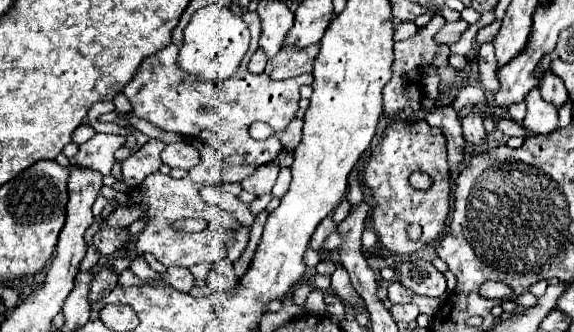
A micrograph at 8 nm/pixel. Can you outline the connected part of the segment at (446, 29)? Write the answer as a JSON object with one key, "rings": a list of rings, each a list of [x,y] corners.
{"rings":[[[464,20],[446,22],[446,24],[438,30],[438,34],[436,34],[434,40],[438,40],[440,44],[454,44],[454,42],[460,40],[460,36],[462,36],[462,32],[464,32],[466,28],[468,28],[468,22],[464,22]]]}

